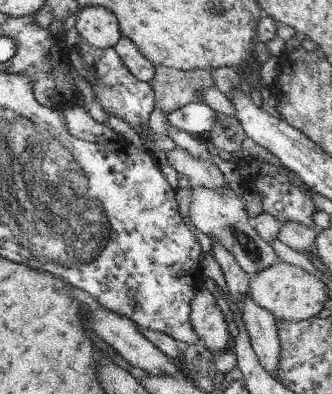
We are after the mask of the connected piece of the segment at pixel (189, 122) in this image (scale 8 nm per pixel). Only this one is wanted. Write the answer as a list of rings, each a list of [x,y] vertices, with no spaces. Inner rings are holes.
[[[190,103],[167,114],[169,124],[195,137],[206,136],[216,124],[214,111],[204,103]]]

